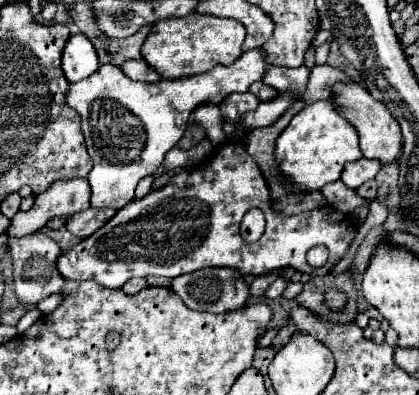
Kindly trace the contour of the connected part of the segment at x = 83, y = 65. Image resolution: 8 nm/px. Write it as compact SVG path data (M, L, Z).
M83 33L71 35L63 49L63 73L67 81L77 83L95 73L97 67L97 51L91 45L91 41Z

